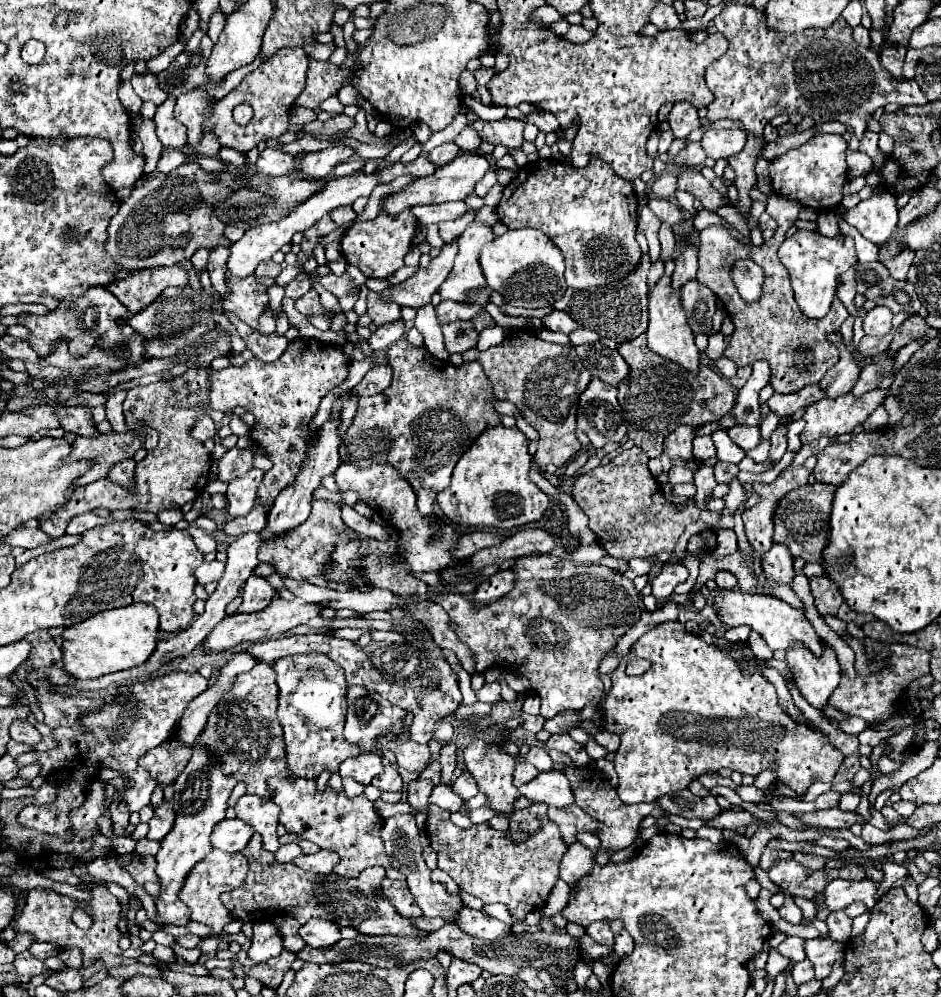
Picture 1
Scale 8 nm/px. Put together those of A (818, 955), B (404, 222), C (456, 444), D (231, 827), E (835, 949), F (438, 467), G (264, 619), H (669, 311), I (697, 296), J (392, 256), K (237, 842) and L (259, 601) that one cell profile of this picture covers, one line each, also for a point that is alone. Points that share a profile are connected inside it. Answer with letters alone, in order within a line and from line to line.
A E
B J
C F
D K
G
H
I
L

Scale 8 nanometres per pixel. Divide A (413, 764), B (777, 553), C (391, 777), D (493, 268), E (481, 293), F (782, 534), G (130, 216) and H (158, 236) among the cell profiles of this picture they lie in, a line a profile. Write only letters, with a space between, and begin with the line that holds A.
A
B
C
D
E
F
G H

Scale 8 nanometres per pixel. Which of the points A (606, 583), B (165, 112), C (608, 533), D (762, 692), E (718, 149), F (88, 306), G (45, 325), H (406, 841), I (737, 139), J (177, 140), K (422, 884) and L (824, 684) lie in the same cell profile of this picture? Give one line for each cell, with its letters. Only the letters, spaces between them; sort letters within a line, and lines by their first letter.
A
B J
C
D
E I
F G
H K
L

